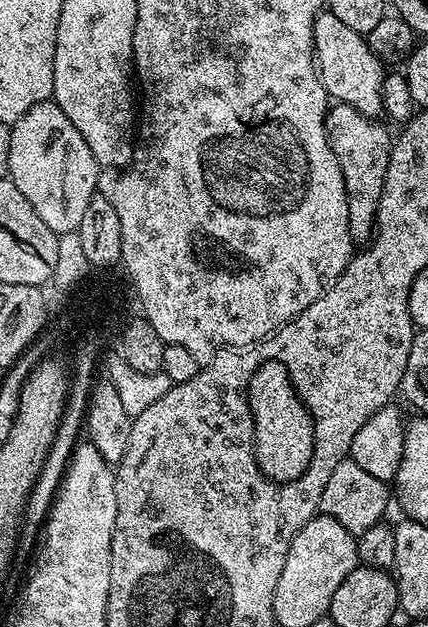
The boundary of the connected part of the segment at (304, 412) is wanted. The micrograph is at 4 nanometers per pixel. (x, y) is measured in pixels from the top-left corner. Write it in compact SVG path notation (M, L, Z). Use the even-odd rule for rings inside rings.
M268 360L257 368L249 381L248 395L257 466L270 481L295 481L307 470L314 454L316 421L311 410L303 404L290 372L276 360Z

